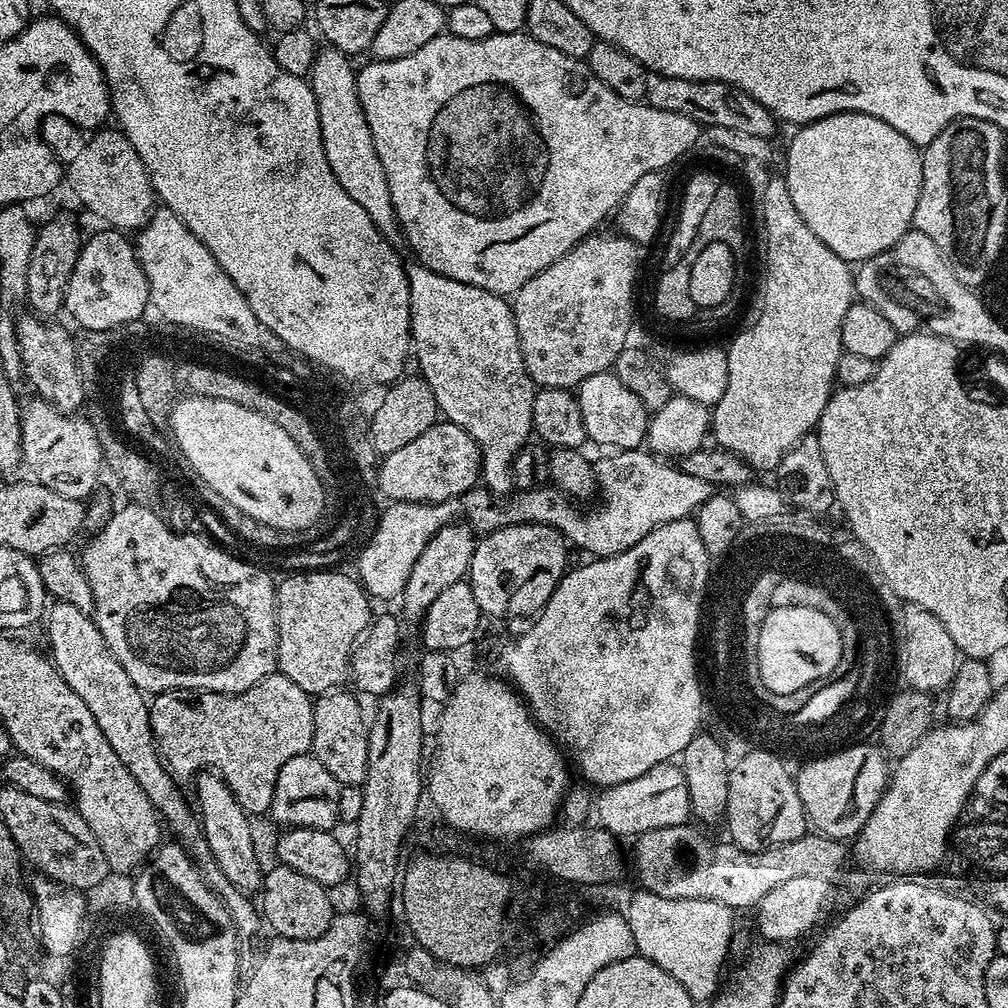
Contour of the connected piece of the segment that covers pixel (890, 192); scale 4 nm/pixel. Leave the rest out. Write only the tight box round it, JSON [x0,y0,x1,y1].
[786,112,924,262]

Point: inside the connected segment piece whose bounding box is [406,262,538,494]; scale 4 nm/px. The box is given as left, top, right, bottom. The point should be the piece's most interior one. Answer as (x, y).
(464, 340)

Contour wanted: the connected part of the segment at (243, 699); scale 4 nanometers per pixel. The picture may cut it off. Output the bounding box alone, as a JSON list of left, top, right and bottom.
[148,670,313,817]

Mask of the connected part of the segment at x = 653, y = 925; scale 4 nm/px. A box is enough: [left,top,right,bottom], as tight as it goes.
[626,890,733,1002]

